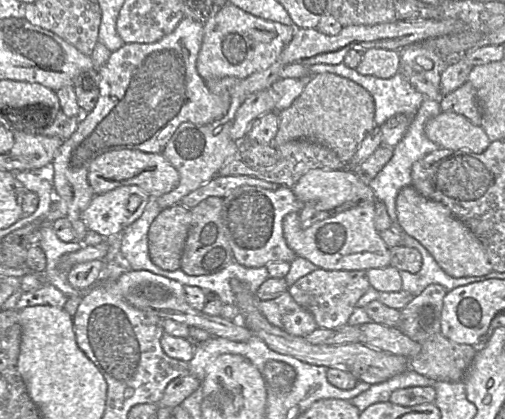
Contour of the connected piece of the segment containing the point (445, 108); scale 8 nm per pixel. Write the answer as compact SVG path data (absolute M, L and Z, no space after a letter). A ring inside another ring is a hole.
M468 81L453 92L444 95L439 105L443 112L461 114L474 125L481 125L482 113L477 102L476 90Z

